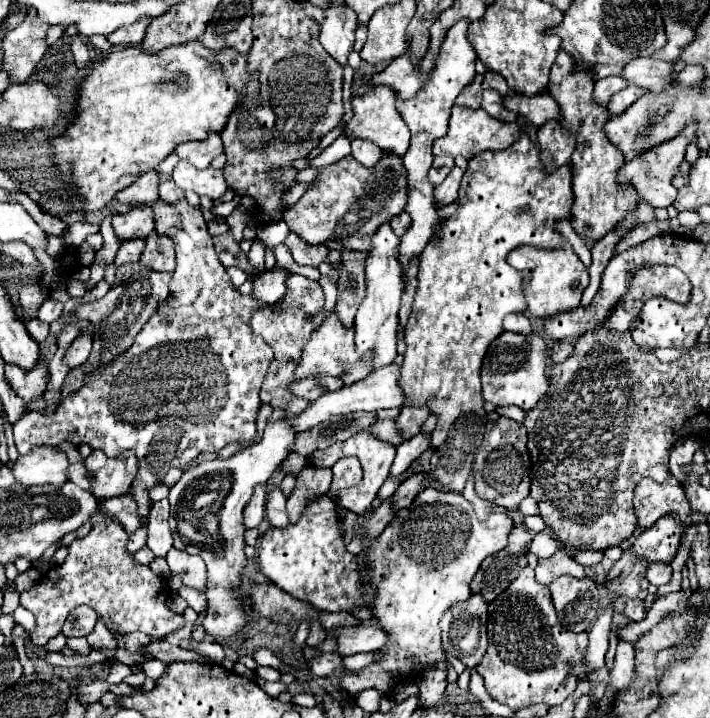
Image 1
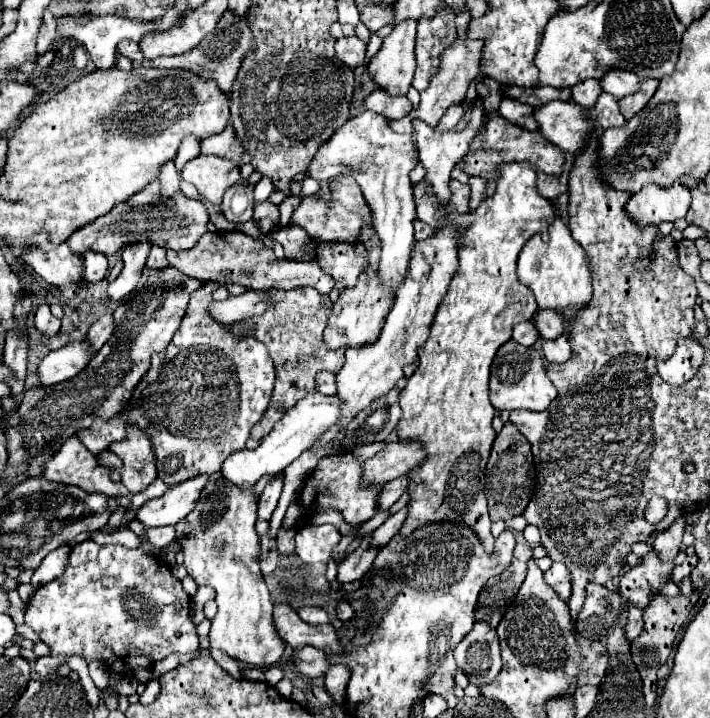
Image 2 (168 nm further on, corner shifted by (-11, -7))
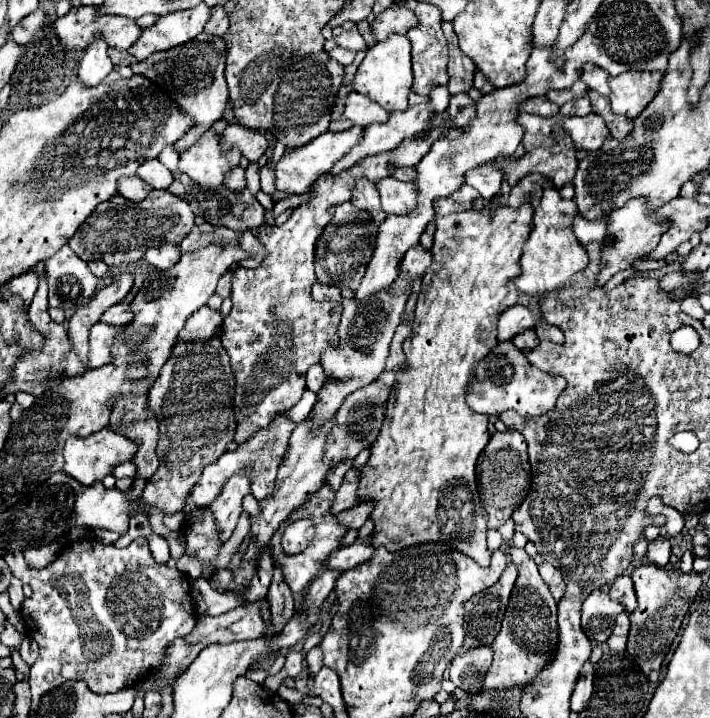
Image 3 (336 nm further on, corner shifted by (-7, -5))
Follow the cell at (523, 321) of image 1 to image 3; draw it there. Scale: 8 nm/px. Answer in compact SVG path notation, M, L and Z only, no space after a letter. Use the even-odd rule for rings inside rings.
M523 330L523 332L519 332L519 334L513 338L513 344L515 344L519 350L533 350L533 348L539 344L539 338L537 338L535 330Z

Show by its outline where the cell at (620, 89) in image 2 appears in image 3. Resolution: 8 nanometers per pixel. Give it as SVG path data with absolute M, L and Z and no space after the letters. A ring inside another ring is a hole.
M585 64L581 78L591 90L597 90L599 94L609 96L609 84L607 84L609 74L607 74L607 70L603 70L599 66L593 66L593 64Z

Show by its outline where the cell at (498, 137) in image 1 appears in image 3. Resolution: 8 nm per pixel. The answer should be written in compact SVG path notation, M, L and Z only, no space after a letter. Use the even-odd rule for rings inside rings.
M586 94L580 100L577 98L577 100L571 100L571 102L561 106L558 116L551 118L539 118L535 114L521 114L521 116L517 116L517 124L525 130L523 132L525 154L519 160L511 160L507 156L501 156L501 158L493 160L495 164L499 164L503 168L503 178L509 182L509 186L515 186L529 172L539 172L539 174L547 176L555 184L555 188L561 188L563 184L571 182L573 176L575 176L575 170L577 170L575 146L571 144L571 140L567 140L567 136L563 136L561 132L555 132L555 124L561 123L565 116L582 116L587 115L591 111L590 100L588 94Z

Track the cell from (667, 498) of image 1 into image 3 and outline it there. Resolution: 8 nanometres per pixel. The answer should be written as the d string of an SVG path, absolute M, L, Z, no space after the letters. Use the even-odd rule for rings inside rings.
M659 536L647 548L647 560L657 566L665 566L669 562L669 556L671 556L671 544L667 536Z

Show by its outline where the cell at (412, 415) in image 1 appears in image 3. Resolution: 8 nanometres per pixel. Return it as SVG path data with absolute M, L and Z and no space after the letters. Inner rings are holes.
M351 468L347 474L345 474L345 480L341 484L341 488L337 490L337 496L335 496L335 504L331 506L331 510L335 514L339 514L341 510L347 510L351 506L355 506L359 502L357 498L357 490L359 490L359 480L363 476L363 468L361 470L355 470Z

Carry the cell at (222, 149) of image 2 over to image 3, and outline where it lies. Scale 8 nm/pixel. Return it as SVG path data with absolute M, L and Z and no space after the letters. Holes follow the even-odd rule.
M227 124L227 128L219 136L219 144L221 144L223 152L229 152L231 148L239 148L241 154L249 162L257 162L261 158L261 154L267 150L265 134L243 128L241 124Z

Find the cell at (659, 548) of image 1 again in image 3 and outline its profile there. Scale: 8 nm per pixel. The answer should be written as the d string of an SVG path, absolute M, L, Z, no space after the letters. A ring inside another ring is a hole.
M629 574L625 576L619 576L613 584L611 584L611 590L609 590L609 596L617 602L621 602L625 606L627 612L633 612L637 608L637 598L635 588L633 588L633 580Z

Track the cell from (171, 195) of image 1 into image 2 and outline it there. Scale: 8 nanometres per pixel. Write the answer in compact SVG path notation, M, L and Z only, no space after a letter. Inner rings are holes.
M165 162L163 164L157 180L161 184L161 194L163 196L173 196L179 190L179 174L177 174L173 162Z

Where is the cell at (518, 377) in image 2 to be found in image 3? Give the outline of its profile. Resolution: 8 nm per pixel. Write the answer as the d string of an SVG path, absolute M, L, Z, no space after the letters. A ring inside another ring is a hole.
M511 340L499 342L487 358L475 368L475 380L471 382L469 404L475 412L483 414L501 414L505 410L517 410L523 416L541 416L551 410L557 402L557 396L563 392L567 382L561 376L551 376L529 364L525 354L515 348Z

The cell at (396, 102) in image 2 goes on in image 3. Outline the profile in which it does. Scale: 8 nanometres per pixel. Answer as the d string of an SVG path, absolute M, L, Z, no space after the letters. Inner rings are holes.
M351 92L345 102L345 116L353 124L373 124L373 122L387 122L389 112L381 108L377 102L369 100L365 94Z

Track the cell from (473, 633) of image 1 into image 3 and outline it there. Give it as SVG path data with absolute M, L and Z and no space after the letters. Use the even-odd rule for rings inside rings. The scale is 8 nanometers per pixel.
M489 646L471 648L451 662L451 680L457 688L467 690L469 694L477 694L481 690L483 678L491 666L493 650Z

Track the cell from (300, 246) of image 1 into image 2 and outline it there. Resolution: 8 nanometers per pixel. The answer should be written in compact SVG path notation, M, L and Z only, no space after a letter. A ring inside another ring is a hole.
M289 226L289 228L279 228L273 232L273 238L277 242L283 244L285 248L285 256L287 258L295 258L295 260L305 260L305 262L311 262L315 260L313 252L305 252L305 240L307 240L307 234L303 230L299 230L297 226Z

